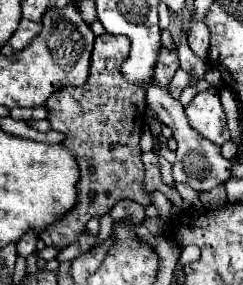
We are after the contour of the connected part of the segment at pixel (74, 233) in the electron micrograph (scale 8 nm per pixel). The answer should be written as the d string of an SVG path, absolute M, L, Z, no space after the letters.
M98 35L94 41L90 75L84 87L64 87L64 91L56 91L56 95L44 103L50 127L66 137L60 145L74 151L80 167L76 205L40 233L40 239L46 245L62 249L74 243L86 229L90 217L108 213L120 199L140 201L142 205L152 203L150 195L142 191L144 165L140 135L146 117L144 87L126 83L124 75L120 75L120 63L124 63L126 57L128 39L124 39L124 35Z

